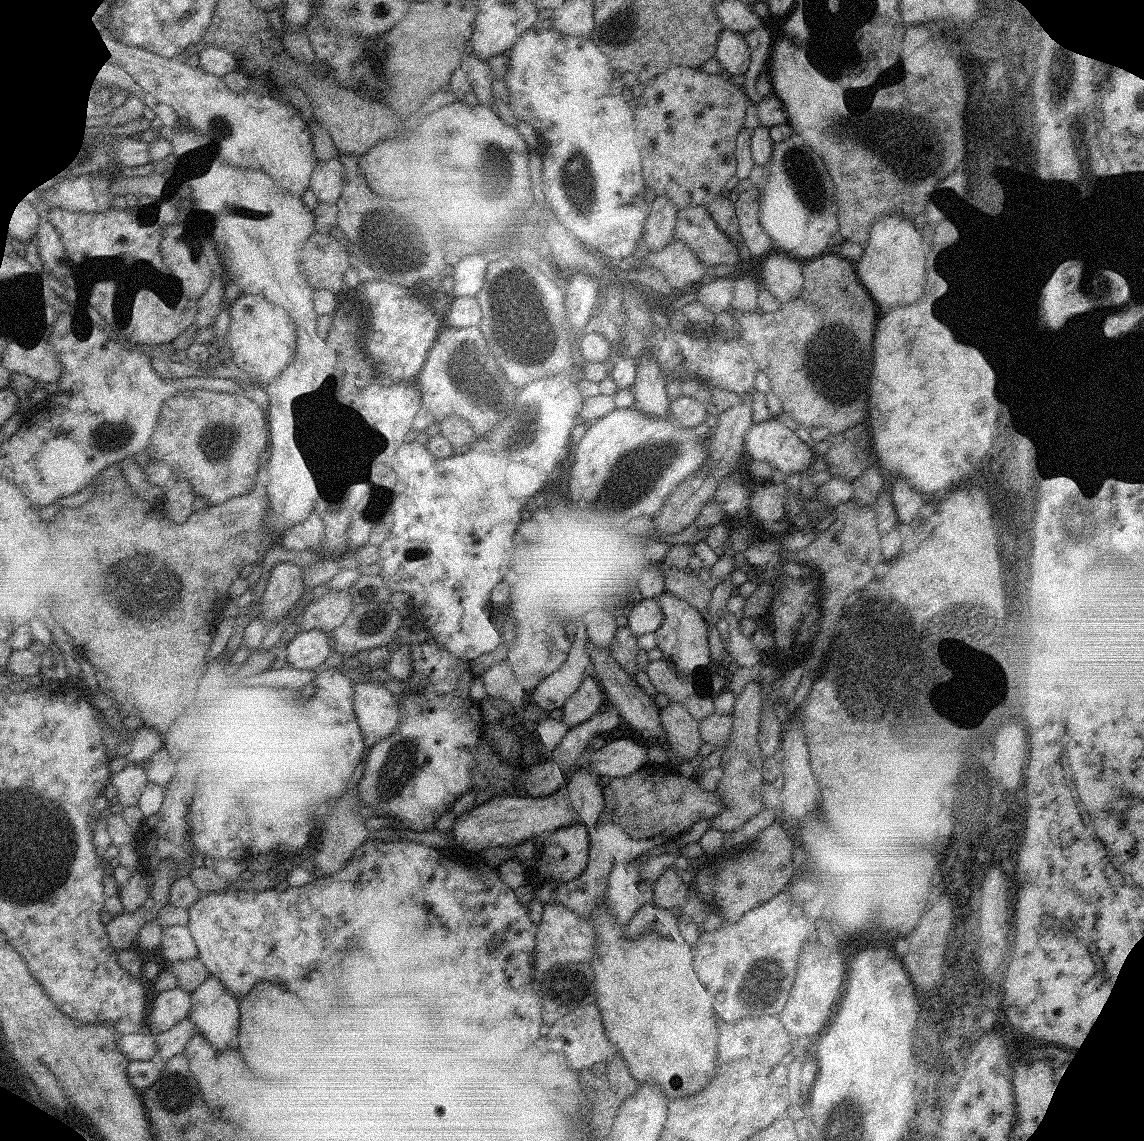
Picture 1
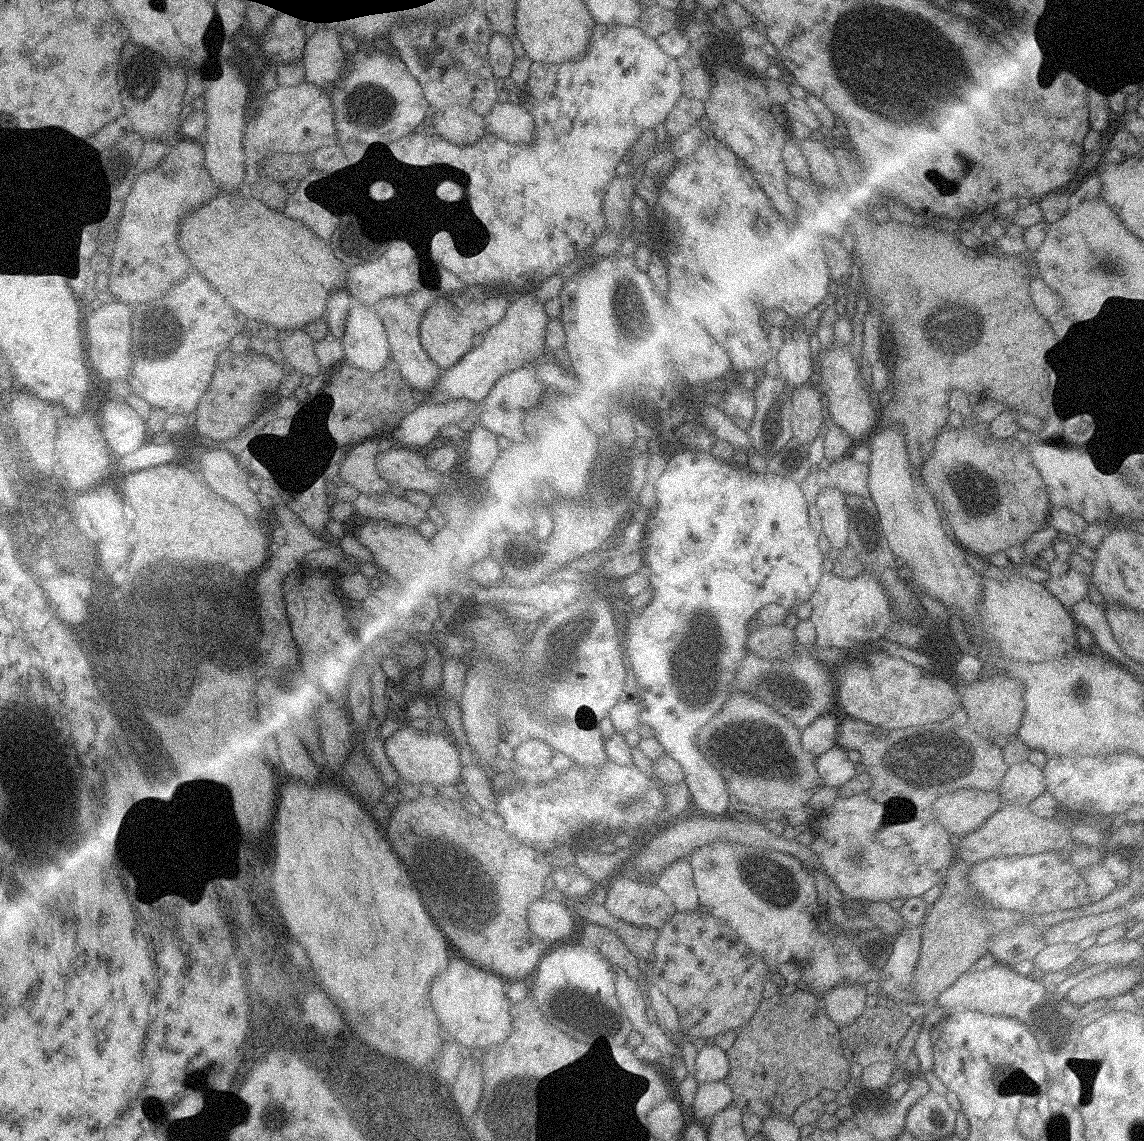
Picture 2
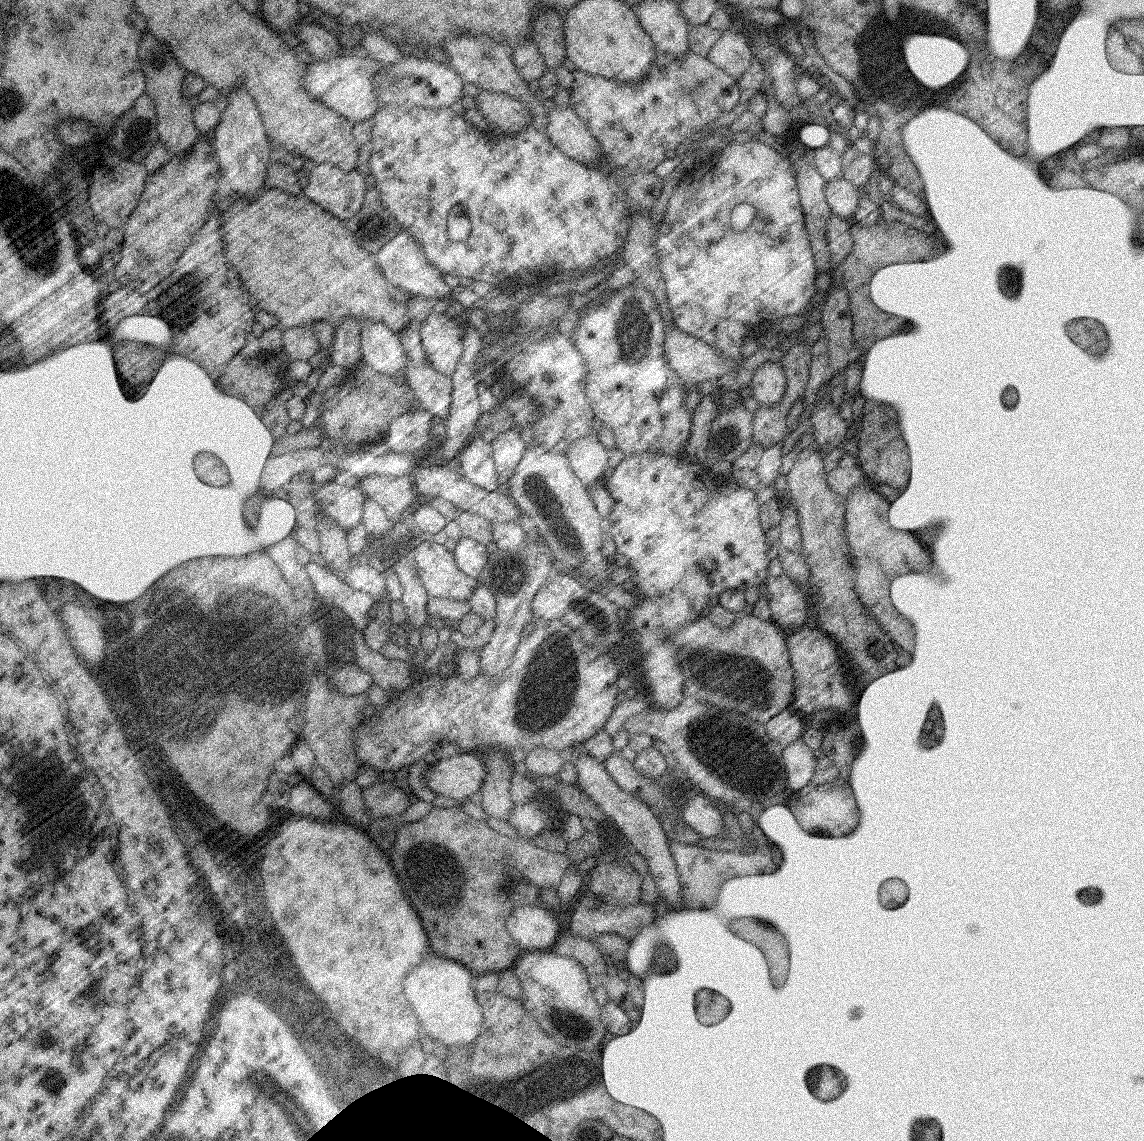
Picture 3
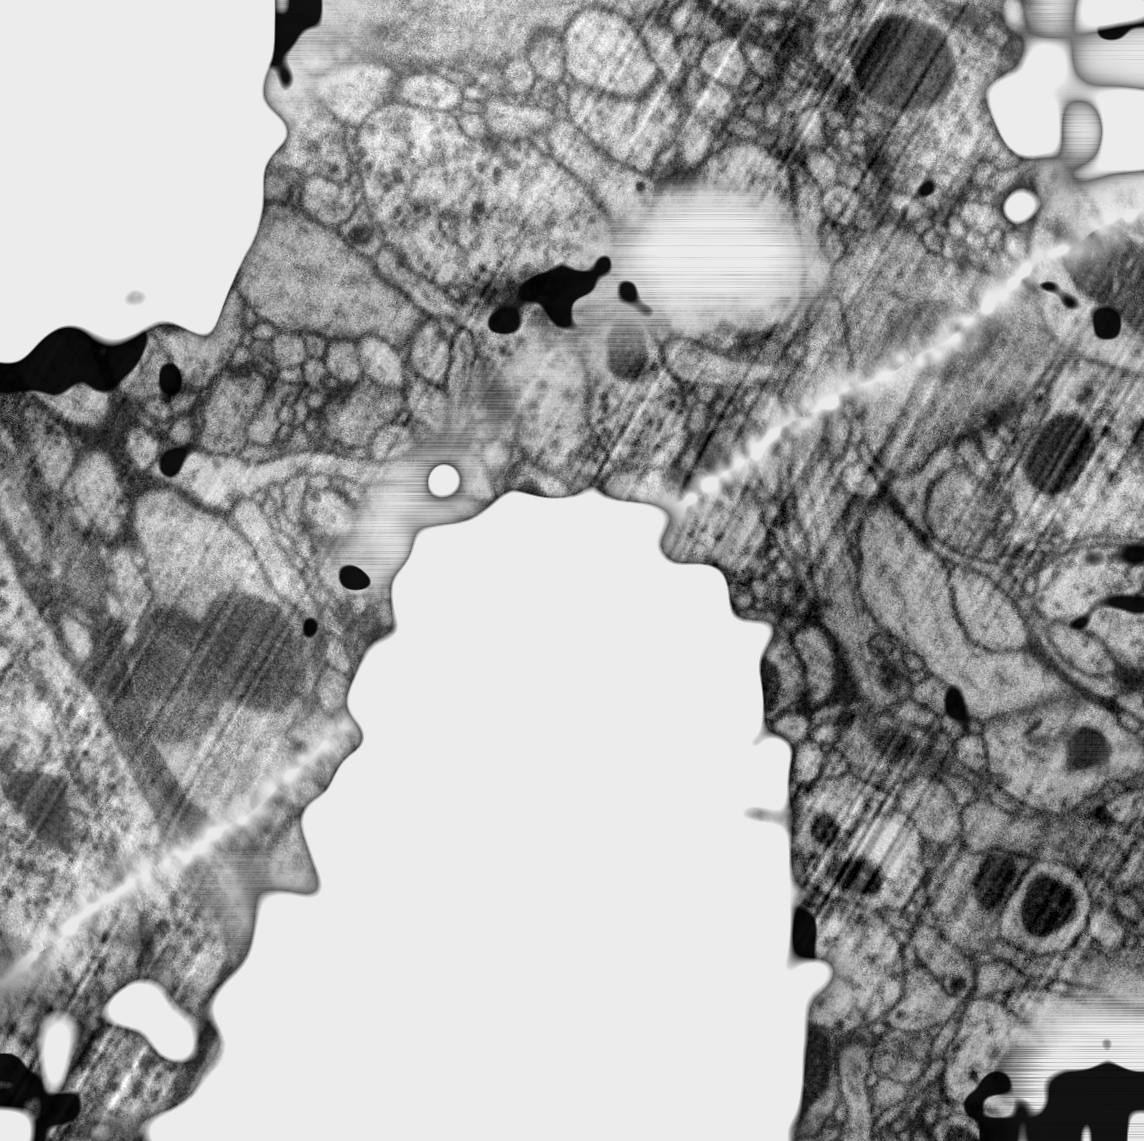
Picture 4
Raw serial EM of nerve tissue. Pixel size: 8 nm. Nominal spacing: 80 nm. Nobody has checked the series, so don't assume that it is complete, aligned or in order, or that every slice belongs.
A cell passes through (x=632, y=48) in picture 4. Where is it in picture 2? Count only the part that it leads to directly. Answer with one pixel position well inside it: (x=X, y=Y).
(x=553, y=23)

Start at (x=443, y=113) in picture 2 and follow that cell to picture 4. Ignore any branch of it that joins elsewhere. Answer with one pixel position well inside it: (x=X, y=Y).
(x=506, y=120)

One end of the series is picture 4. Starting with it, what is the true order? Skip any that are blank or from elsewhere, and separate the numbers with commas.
4, 3, 1, 2

